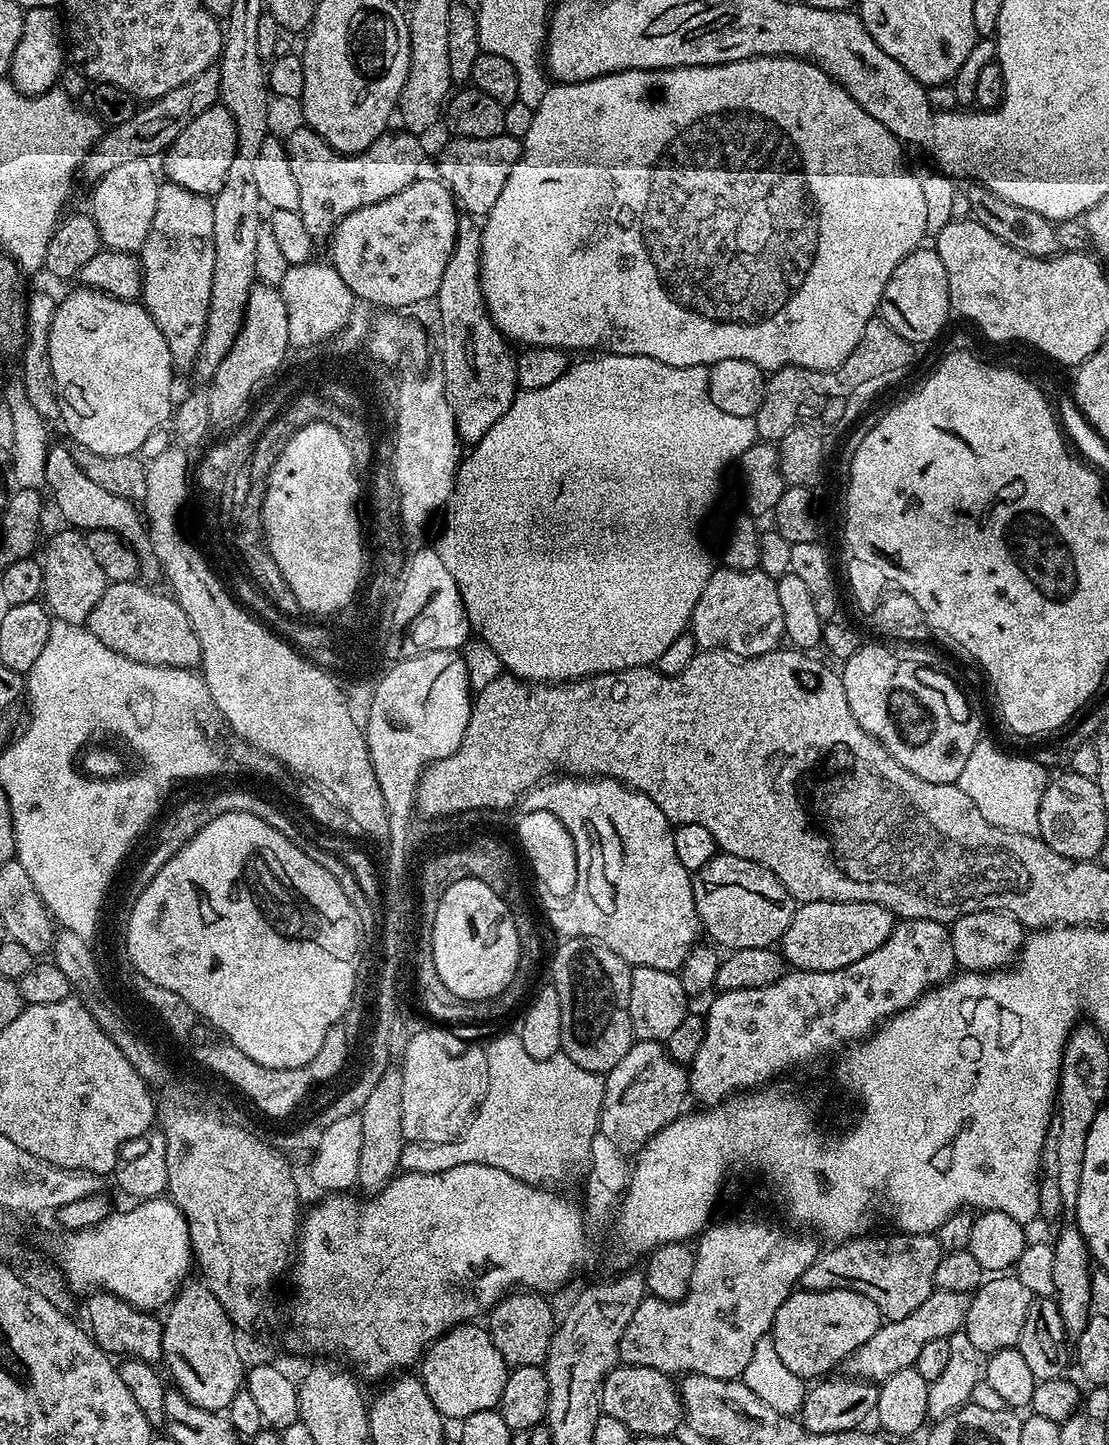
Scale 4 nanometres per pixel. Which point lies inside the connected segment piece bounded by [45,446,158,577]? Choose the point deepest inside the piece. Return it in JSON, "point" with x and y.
{"point":[85,506]}

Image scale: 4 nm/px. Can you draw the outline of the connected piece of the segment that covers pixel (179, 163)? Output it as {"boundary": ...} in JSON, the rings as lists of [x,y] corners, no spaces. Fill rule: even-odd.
{"boundary":[[[214,106],[198,114],[198,118],[194,118],[194,122],[190,122],[190,126],[186,126],[186,130],[182,130],[182,134],[178,134],[178,138],[168,147],[167,152],[163,153],[165,172],[163,175],[171,183],[182,186],[194,194],[212,198],[218,190],[222,190],[226,170],[230,170],[230,162],[234,162],[235,157],[234,118],[230,118],[224,107]]]}

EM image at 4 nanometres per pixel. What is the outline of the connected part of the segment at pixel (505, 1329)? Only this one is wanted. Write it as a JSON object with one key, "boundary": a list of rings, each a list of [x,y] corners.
{"boundary":[[[513,1290],[492,1305],[492,1311],[487,1313],[488,1333],[494,1346],[498,1346],[498,1354],[502,1354],[509,1369],[522,1366],[541,1366],[547,1360],[558,1316],[557,1313],[552,1313],[551,1306],[544,1300],[547,1299],[538,1292]]]}

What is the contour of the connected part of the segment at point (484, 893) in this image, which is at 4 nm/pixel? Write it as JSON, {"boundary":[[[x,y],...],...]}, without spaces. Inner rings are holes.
{"boundary":[[[476,878],[454,882],[436,902],[433,918],[434,966],[447,990],[461,1000],[492,999],[517,979],[518,932],[507,904]]]}

